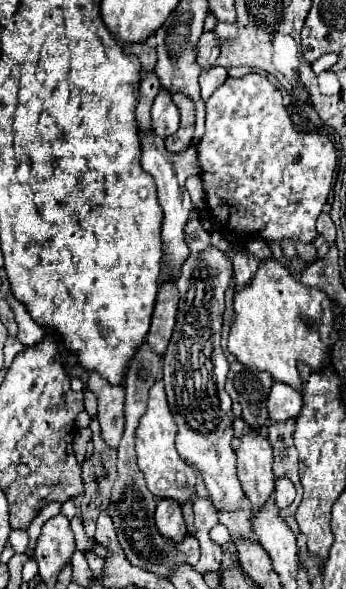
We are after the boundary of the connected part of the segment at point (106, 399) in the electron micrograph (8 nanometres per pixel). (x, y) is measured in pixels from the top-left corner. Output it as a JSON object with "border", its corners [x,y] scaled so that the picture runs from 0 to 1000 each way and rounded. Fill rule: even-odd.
{"border":[[[257,633],[251,660],[263,660],[286,681],[292,742],[309,756],[338,759],[361,725],[361,650],[321,654],[280,633]]]}

